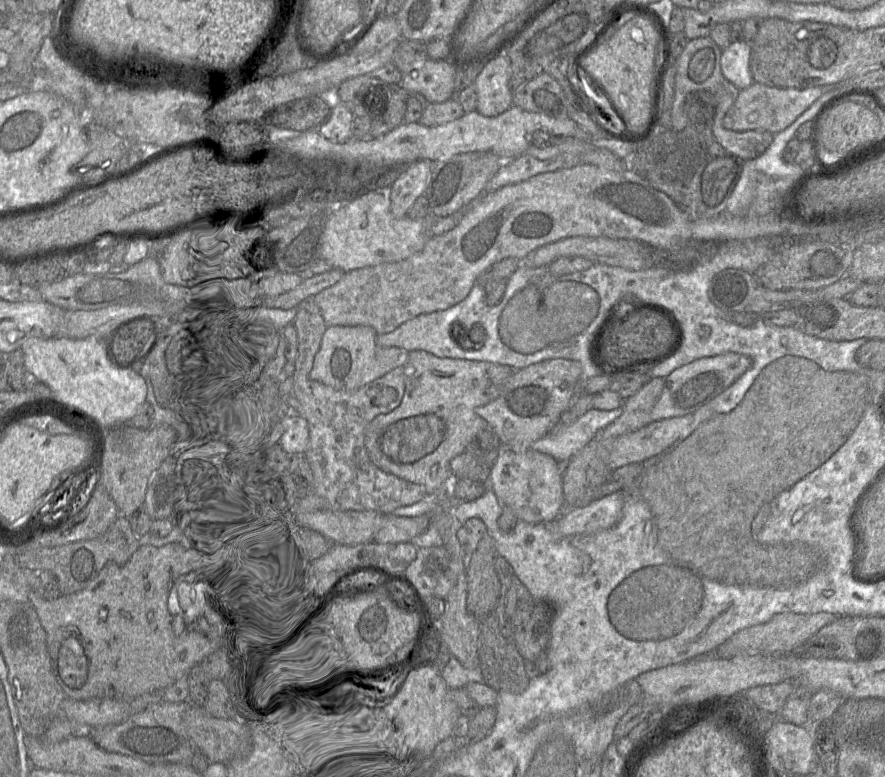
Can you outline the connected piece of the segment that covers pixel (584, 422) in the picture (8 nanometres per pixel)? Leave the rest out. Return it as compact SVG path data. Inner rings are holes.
M592 408L565 428L554 426L547 435L533 442L530 449L552 456L563 475L572 456L620 415L620 408L604 411Z

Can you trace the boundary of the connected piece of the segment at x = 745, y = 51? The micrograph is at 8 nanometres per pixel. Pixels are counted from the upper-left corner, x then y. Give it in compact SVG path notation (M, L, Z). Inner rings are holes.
M732 42L721 54L721 71L723 76L742 90L754 83L750 71L751 45L747 42Z

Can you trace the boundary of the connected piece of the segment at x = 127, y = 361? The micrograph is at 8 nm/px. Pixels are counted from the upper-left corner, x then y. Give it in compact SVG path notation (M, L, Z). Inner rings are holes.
M139 318L120 326L107 340L107 352L123 367L135 369L142 364L156 342L156 327L149 318Z

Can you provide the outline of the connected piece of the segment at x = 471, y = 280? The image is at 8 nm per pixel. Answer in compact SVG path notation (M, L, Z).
M590 164L577 165L569 169L541 173L527 180L504 186L498 190L484 192L481 196L473 200L469 207L466 207L466 212L456 227L444 234L433 236L427 241L421 252L401 261L383 263L345 272L344 276L336 284L317 293L311 299L319 308L328 326L365 325L372 327L378 334L386 334L418 315L445 310L463 301L476 283L477 277L492 264L505 258L523 260L543 245L575 236L636 240L655 248L677 247L689 241L694 241L691 236L690 217L668 195L652 187L644 176L632 170L611 171Z

